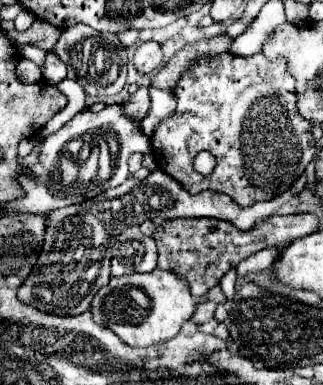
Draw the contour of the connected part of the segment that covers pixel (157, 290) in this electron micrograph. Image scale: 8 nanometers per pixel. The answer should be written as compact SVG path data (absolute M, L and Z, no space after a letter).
M154 269L152 273L132 273L112 277L92 301L94 321L112 329L124 343L132 347L148 347L172 339L196 311L196 301L188 283L172 275L172 271Z

